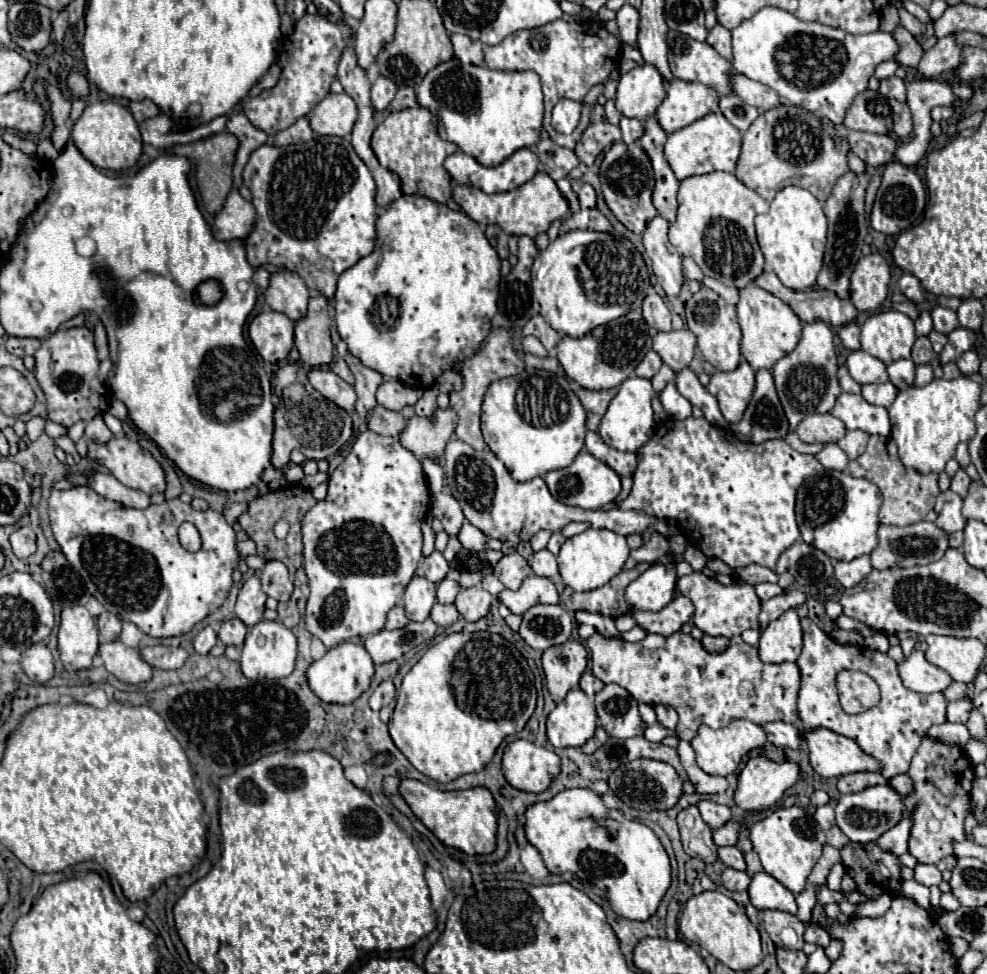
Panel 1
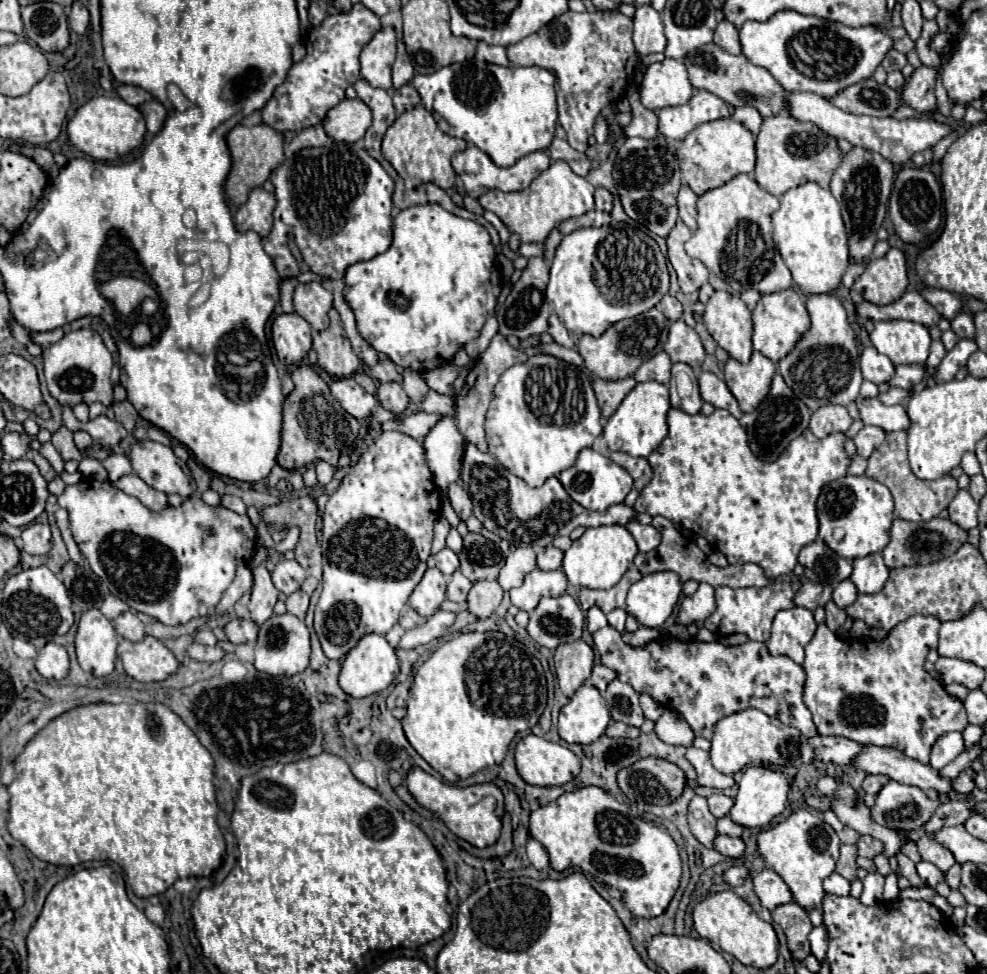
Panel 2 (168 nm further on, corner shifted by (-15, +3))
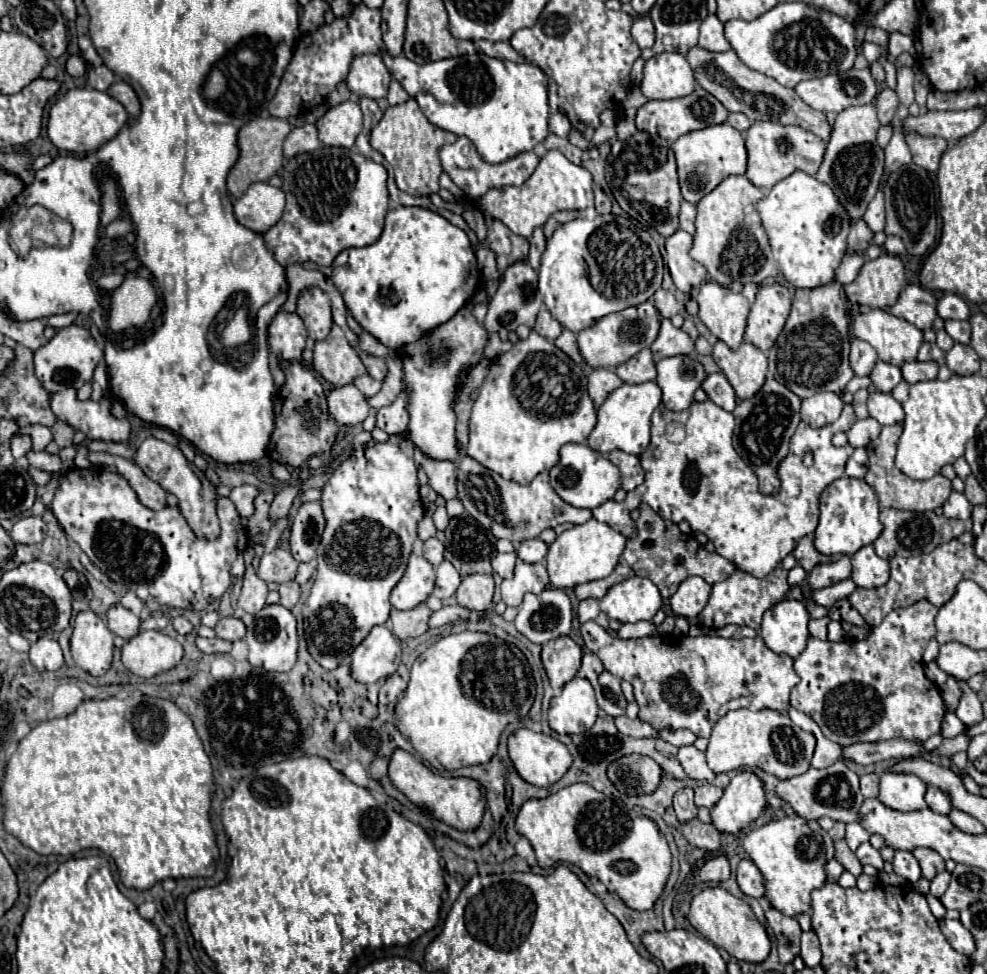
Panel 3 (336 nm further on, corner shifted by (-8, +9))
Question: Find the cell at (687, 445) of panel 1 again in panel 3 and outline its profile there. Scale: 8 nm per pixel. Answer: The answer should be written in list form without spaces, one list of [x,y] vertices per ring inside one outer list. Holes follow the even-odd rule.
[[[711,400],[693,402],[683,412],[673,412],[659,404],[651,418],[651,442],[639,456],[645,470],[645,482],[629,492],[623,502],[607,500],[593,510],[593,516],[629,536],[629,512],[639,504],[649,504],[665,520],[673,520],[675,524],[687,520],[695,532],[703,532],[715,544],[717,554],[737,562],[739,570],[753,574],[755,578],[765,578],[793,552],[803,536],[815,532],[819,520],[819,494],[829,482],[843,476],[845,462],[849,454],[853,454],[853,446],[835,448],[831,438],[835,432],[849,430],[855,420],[853,406],[849,404],[843,408],[843,416],[829,426],[815,430],[801,422],[791,438],[789,454],[781,460],[779,492],[763,496],[759,492],[757,474],[741,460],[731,444],[735,428],[731,412],[725,412]],[[671,422],[683,424],[685,430],[669,428]],[[669,432],[673,432],[673,442],[669,440]],[[807,452],[813,454],[811,466],[803,464]]]

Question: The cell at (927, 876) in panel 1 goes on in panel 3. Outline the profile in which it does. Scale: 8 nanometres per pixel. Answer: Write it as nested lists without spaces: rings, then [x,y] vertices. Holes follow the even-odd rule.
[[[897,850],[895,852],[893,870],[895,870],[895,874],[903,876],[909,882],[917,882],[921,878],[921,866],[919,866],[917,858],[907,850]]]

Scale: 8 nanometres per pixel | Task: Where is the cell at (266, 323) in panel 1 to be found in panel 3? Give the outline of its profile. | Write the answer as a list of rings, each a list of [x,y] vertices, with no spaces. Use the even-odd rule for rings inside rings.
[[[279,310],[269,324],[269,336],[267,336],[269,350],[283,360],[301,360],[305,340],[307,330],[301,318],[297,314]]]

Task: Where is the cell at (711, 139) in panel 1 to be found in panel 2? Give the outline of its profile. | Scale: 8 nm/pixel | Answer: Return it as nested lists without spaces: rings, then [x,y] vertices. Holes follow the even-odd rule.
[[[726,118],[714,120],[692,130],[682,144],[678,146],[678,164],[682,170],[682,180],[696,192],[698,196],[724,186],[738,174],[750,174],[754,170],[756,154],[754,154],[754,136],[740,122]]]

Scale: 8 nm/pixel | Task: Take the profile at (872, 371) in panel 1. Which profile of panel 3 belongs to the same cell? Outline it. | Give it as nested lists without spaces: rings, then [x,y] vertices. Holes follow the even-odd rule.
[[[855,338],[851,342],[851,366],[853,372],[857,376],[869,376],[873,366],[877,364],[877,352],[873,350],[873,346],[869,346],[867,342],[861,342],[859,338]]]

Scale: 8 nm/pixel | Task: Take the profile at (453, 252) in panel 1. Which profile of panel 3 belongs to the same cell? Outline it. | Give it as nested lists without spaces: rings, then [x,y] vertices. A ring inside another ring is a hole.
[[[399,206],[385,216],[385,230],[381,238],[365,248],[347,248],[333,262],[331,280],[341,292],[351,316],[363,330],[383,342],[395,354],[401,354],[403,346],[421,340],[437,326],[449,322],[479,288],[479,268],[473,246],[467,234],[445,220],[441,214],[427,208]]]

